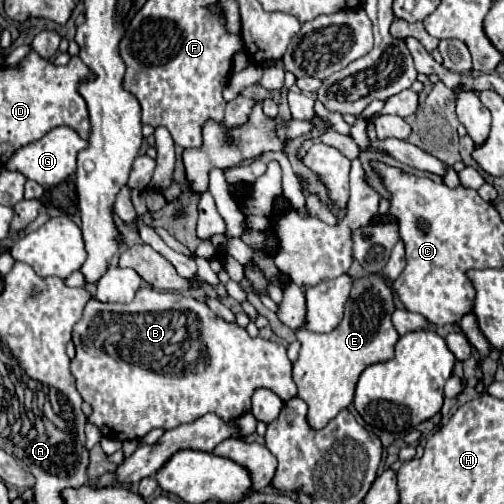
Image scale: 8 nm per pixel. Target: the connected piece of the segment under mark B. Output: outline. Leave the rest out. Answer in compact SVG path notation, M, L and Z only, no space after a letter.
M148 287L148 289L140 289L132 303L102 303L98 299L90 299L86 303L82 321L78 321L76 327L74 327L72 341L76 345L76 357L72 359L72 375L76 377L76 389L78 389L80 397L86 403L92 405L92 413L90 413L88 421L92 425L96 425L104 437L110 437L110 439L120 439L120 441L142 439L152 429L158 429L158 427L160 429L172 429L172 427L178 427L180 423L192 423L194 419L198 419L200 415L206 415L206 413L216 413L224 421L236 419L236 415L242 415L244 411L250 409L250 395L256 387L266 387L266 389L274 391L282 401L288 401L288 399L296 397L296 383L292 381L292 363L290 363L290 359L286 355L286 347L282 343L266 341L266 339L260 339L260 337L252 339L246 333L246 329L238 327L236 323L226 323L206 303L196 301L192 297L184 297L180 293L154 291L154 289Z

